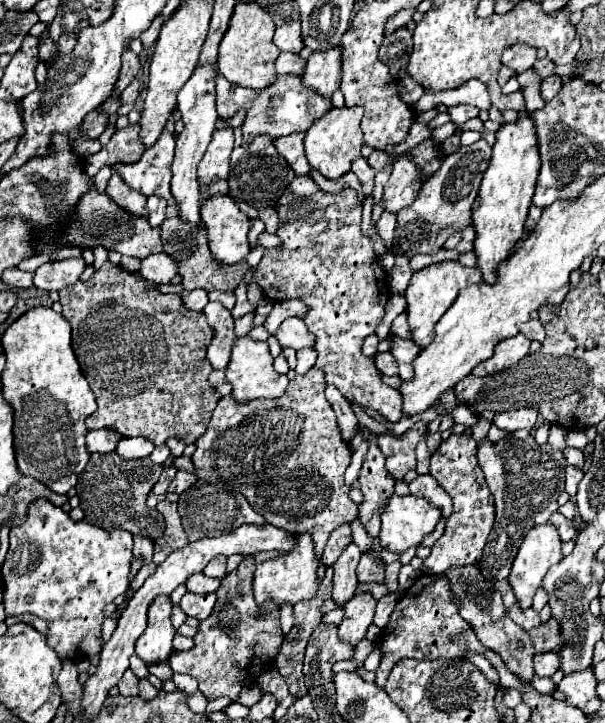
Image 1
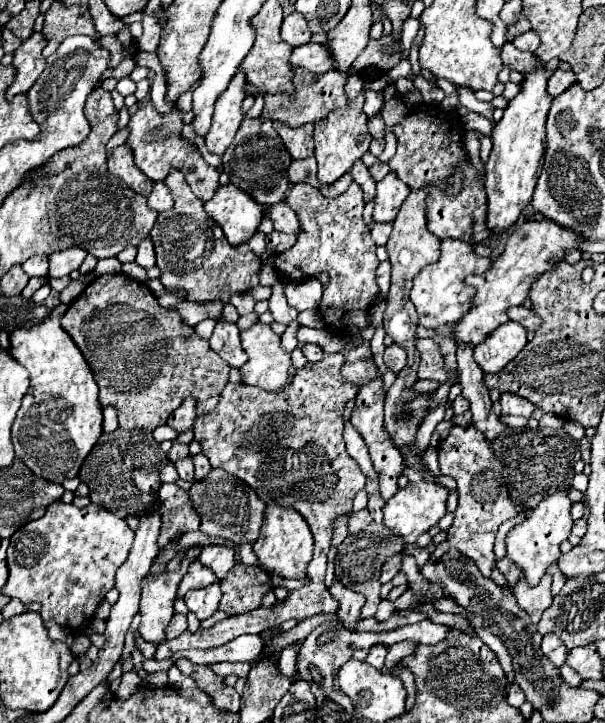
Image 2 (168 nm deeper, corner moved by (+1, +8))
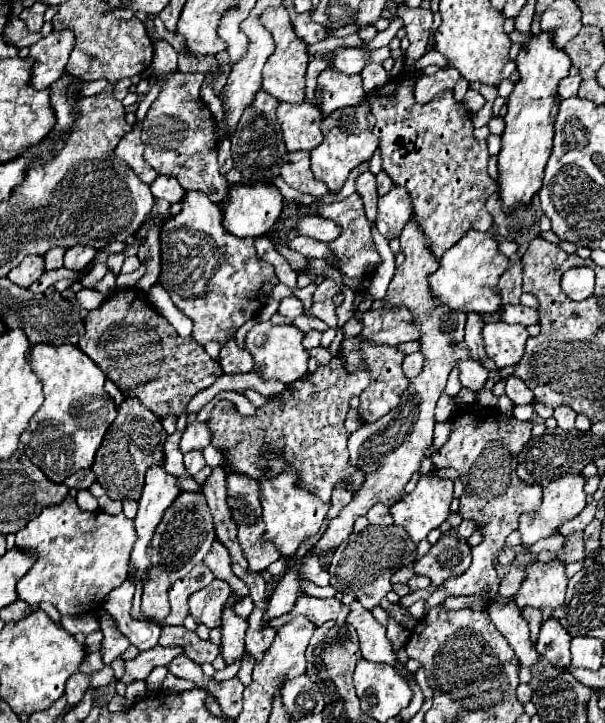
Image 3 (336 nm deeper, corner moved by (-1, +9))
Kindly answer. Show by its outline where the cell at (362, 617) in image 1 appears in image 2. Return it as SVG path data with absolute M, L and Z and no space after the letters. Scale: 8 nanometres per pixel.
M366 475L368 483L364 487L364 491L368 493L368 511L374 515L374 521L360 531L358 535L348 535L344 539L344 543L338 547L336 551L336 579L340 579L350 589L364 593L366 597L366 605L362 607L362 617L374 617L378 603L380 603L380 587L382 583L378 581L380 575L380 567L384 565L384 559L388 559L388 555L396 555L404 551L404 541L398 539L398 535L394 535L392 531L388 531L382 523L382 507L384 507L384 499L380 495L380 487L378 487L378 477L374 475Z

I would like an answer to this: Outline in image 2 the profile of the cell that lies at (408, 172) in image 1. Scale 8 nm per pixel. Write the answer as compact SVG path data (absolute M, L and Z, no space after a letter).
M388 173L382 181L378 181L376 187L376 199L374 199L374 221L376 223L390 223L396 219L400 205L410 195L410 189L396 179L394 173Z

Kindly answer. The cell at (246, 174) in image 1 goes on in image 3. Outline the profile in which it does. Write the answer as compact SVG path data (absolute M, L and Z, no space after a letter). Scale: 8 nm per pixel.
M260 90L250 108L242 114L238 128L232 136L232 158L234 158L234 168L242 172L240 184L272 184L276 176L280 176L282 168L282 156L286 154L286 144L282 138L282 130L276 120L276 98Z

